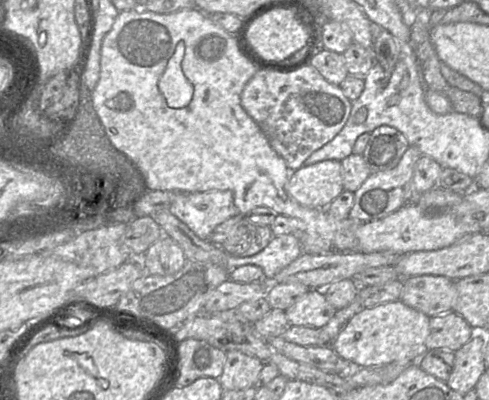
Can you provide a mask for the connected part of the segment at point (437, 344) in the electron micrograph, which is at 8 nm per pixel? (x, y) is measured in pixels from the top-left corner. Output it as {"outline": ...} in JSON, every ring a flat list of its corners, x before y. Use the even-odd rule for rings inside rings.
{"outline":[[454,311,430,318,426,350,457,351,472,338,472,327]]}

